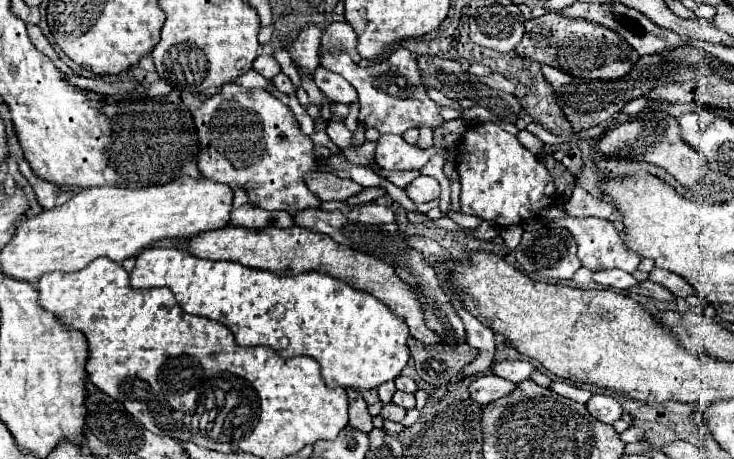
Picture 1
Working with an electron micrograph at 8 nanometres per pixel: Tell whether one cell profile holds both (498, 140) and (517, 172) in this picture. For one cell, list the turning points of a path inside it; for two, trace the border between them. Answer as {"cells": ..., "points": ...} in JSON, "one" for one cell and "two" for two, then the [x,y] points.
{"cells":"one","points":[[519,169]]}

